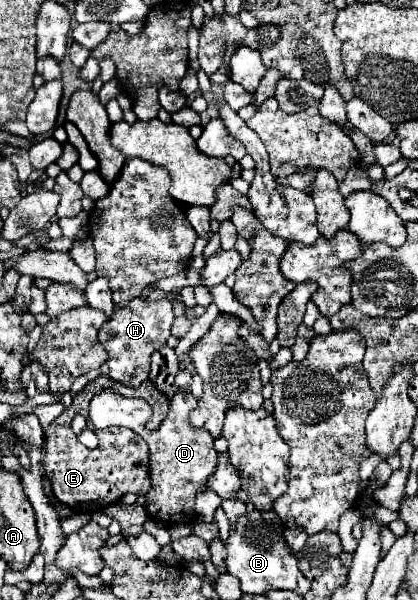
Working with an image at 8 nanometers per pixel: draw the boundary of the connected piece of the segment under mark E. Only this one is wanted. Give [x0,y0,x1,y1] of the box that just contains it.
[43,375,151,513]

